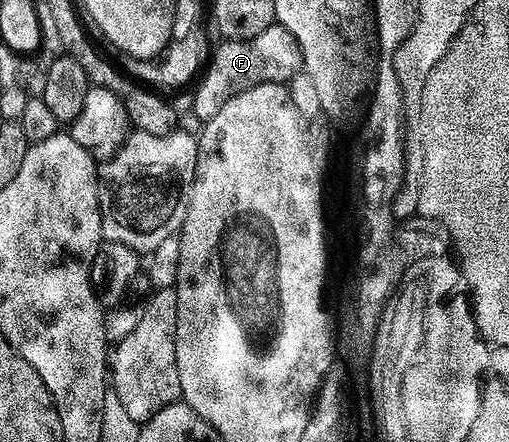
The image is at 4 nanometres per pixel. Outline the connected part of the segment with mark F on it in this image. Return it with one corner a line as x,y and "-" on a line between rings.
277,22
271,23
258,37
224,39
213,51
211,48
210,58
195,84
197,87
196,96
192,99
192,111
197,115
197,120
209,119
218,113
218,109
222,109
222,105
226,105
226,101
230,101
230,97
238,97
238,93
246,93
246,89
254,89
254,85
263,83
287,85
303,69
302,49
298,49
294,33

